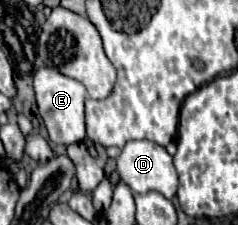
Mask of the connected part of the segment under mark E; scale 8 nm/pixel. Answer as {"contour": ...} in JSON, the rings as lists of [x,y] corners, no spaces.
{"contour":[[[42,66],[34,74],[34,92],[36,92],[38,110],[46,124],[46,130],[50,134],[50,140],[56,144],[64,144],[64,146],[68,146],[72,142],[82,142],[82,138],[86,136],[86,128],[84,128],[86,88],[78,80],[68,78],[48,66]]]}

